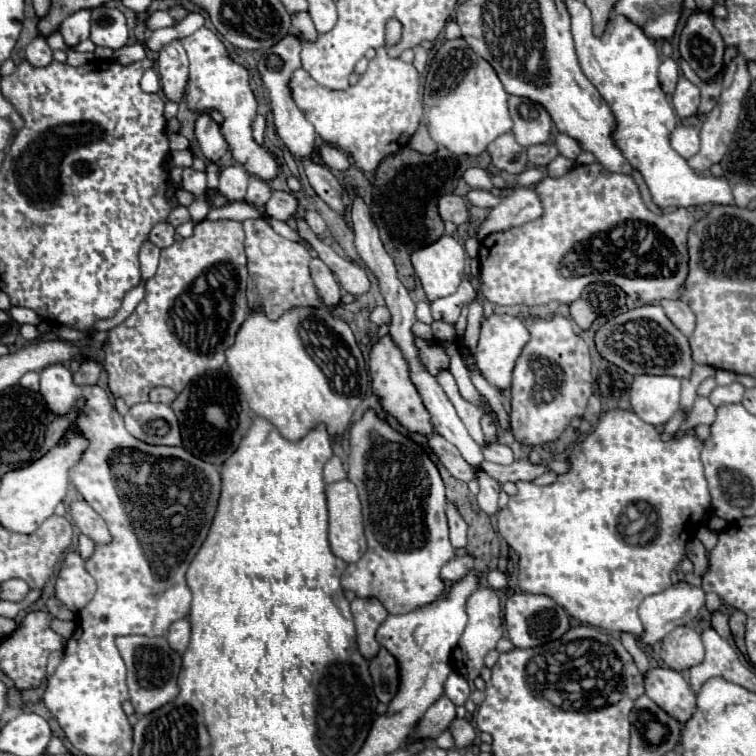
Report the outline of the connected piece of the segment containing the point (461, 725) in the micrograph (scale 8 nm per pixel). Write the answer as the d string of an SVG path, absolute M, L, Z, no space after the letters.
M455 719L449 727L453 739L455 739L455 747L463 749L463 747L469 747L475 739L475 731L471 727L471 723L467 719Z

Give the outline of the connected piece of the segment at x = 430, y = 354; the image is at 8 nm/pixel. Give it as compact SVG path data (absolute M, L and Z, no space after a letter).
M417 339L417 345L419 345L419 351L421 351L421 361L423 361L423 365L425 365L433 375L437 375L439 369L447 369L447 367L449 367L449 359L447 359L445 347L443 347L441 343L427 345L423 339Z

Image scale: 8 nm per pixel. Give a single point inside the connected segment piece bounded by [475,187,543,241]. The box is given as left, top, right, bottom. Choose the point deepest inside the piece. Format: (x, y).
(523, 205)

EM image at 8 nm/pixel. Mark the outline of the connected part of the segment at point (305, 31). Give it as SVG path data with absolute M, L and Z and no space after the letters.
M303 11L301 13L293 13L291 15L291 21L293 21L293 29L299 31L305 39L313 41L317 37L317 31L313 27L313 21L311 21L311 17L307 13L303 13Z

